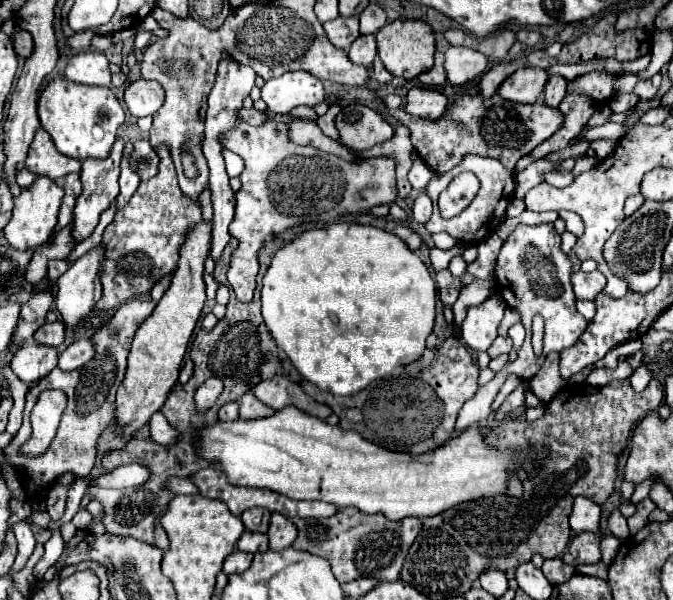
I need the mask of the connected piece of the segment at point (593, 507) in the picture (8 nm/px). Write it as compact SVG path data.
M582 495L575 497L569 516L569 525L574 533L597 533L600 529L601 507L595 501L589 501Z

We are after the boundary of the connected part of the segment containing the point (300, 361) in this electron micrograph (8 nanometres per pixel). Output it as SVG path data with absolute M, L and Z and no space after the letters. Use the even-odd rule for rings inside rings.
M335 223L335 225L329 225L329 227L311 229L311 231L301 233L297 239L293 239L291 243L281 247L273 255L273 261L271 261L271 265L269 265L269 269L263 277L261 313L263 313L265 325L269 327L277 347L287 353L287 357L291 359L291 363L295 365L295 369L299 371L299 375L303 379L317 385L321 391L329 391L333 395L347 395L349 397L349 395L355 395L361 389L365 389L371 381L391 375L395 367L409 365L409 363L421 359L421 355L425 351L425 341L427 341L429 333L433 331L433 323L435 323L435 295L437 295L435 293L435 281L431 279L425 263L397 235L387 233L383 229L377 229L377 227L369 227L369 225Z

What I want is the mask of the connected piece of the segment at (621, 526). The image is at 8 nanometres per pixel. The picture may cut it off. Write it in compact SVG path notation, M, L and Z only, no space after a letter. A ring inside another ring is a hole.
M615 509L611 515L609 515L609 529L615 537L619 537L621 541L627 539L627 519L621 515L619 509Z

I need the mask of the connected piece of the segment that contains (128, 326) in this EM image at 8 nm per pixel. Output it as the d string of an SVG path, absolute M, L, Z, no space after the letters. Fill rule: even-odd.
M135 297L135 299L123 303L115 311L115 315L103 327L99 327L95 331L95 335L91 337L91 341L95 345L95 355L93 355L93 361L89 361L89 365L85 365L83 369L77 369L77 371L69 371L69 373L53 369L47 377L43 377L39 383L29 387L21 428L19 433L13 437L13 441L3 449L3 453L21 469L21 473L25 477L25 493L31 501L41 503L45 499L47 485L55 485L55 481L61 477L61 473L73 471L77 477L87 477L89 471L93 469L95 455L97 455L97 449L95 449L97 439L111 423L115 423L115 393L125 377L127 355L131 349L133 335L135 335L137 327L151 315L151 309L155 305L157 303L149 297L145 297L145 299ZM47 387L61 387L61 391L67 395L67 407L63 411L61 423L57 427L55 439L49 445L49 449L39 459L25 457L19 453L19 449L31 436L30 414L39 394Z

